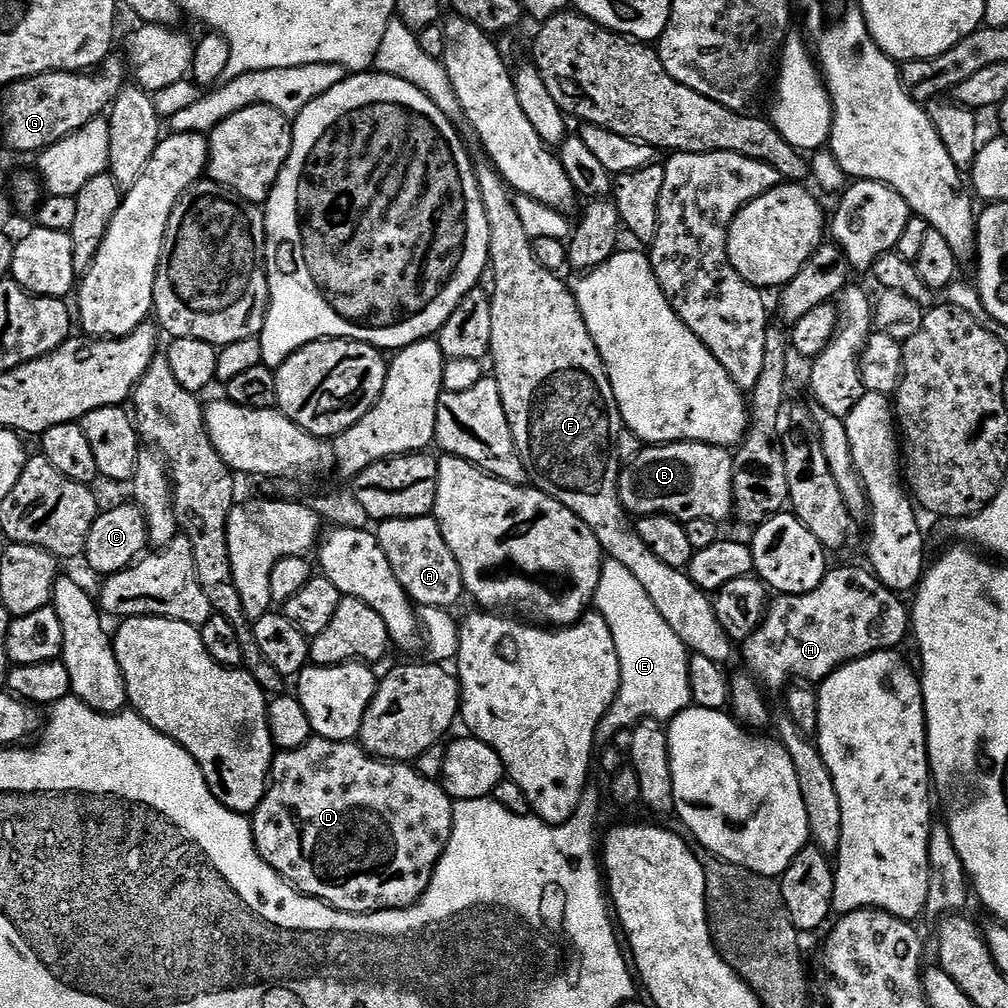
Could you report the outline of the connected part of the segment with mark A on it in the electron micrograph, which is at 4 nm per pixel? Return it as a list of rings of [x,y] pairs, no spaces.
[[[431,515],[382,520],[377,528],[380,529],[375,529],[374,535],[382,546],[382,554],[386,554],[386,564],[394,570],[394,578],[398,578],[413,605],[451,609],[465,595],[462,570],[458,570],[458,562],[450,554],[450,546],[446,546],[446,538],[442,538],[442,530]]]

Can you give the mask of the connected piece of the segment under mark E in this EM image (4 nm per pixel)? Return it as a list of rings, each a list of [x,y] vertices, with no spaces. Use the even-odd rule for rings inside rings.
[[[605,559],[600,567],[594,608],[606,626],[610,626],[620,663],[620,689],[608,713],[600,719],[599,739],[612,742],[621,730],[635,729],[645,718],[667,722],[689,707],[692,690],[688,648],[682,638],[666,626],[666,618],[662,618],[654,602],[650,602],[650,594],[646,594],[638,578],[634,578],[622,562]]]

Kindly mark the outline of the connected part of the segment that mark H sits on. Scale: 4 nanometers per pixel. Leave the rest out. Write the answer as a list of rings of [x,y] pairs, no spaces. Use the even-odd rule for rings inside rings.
[[[867,567],[836,568],[824,573],[824,581],[814,590],[801,596],[777,595],[764,613],[760,629],[743,641],[744,660],[748,668],[768,688],[787,689],[793,682],[819,685],[829,674],[843,664],[868,656],[872,652],[896,650],[904,635],[910,632],[910,608],[897,593],[873,576]]]

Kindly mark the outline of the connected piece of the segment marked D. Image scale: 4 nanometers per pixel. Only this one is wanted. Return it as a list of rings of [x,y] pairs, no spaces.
[[[313,735],[302,746],[280,750],[273,755],[272,770],[268,773],[268,788],[264,791],[262,802],[251,813],[252,841],[260,851],[260,857],[284,877],[297,892],[322,900],[325,904],[336,908],[339,912],[385,912],[395,908],[408,908],[417,904],[424,897],[430,886],[434,870],[444,853],[444,847],[452,833],[452,810],[454,801],[446,794],[443,783],[422,778],[415,767],[408,762],[389,762],[375,756],[369,756],[359,743],[349,741],[330,741],[324,737]]]

